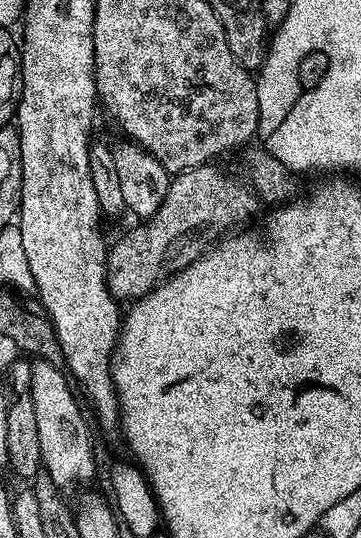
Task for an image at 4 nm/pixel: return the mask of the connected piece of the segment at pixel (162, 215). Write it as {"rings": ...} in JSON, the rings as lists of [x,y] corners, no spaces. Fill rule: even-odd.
{"rings":[[[205,165],[202,167],[195,167],[189,171],[182,171],[171,176],[170,182],[168,184],[168,192],[166,193],[166,201],[162,201],[162,205],[158,209],[158,213],[154,213],[150,218],[143,220],[139,224],[140,228],[137,229],[136,235],[128,235],[124,240],[121,241],[120,247],[124,251],[113,250],[108,257],[108,292],[116,298],[117,301],[135,301],[142,298],[144,295],[150,294],[155,287],[163,283],[165,279],[170,275],[175,275],[176,272],[181,271],[183,267],[188,267],[191,265],[195,259],[200,258],[201,255],[205,254],[219,240],[221,237],[227,236],[229,232],[233,229],[239,228],[241,225],[239,223],[244,223],[252,214],[256,211],[256,203],[258,204],[258,196],[255,191],[252,190],[251,186],[247,182],[235,179],[232,175],[227,175],[222,168],[216,167],[220,165]]]}

